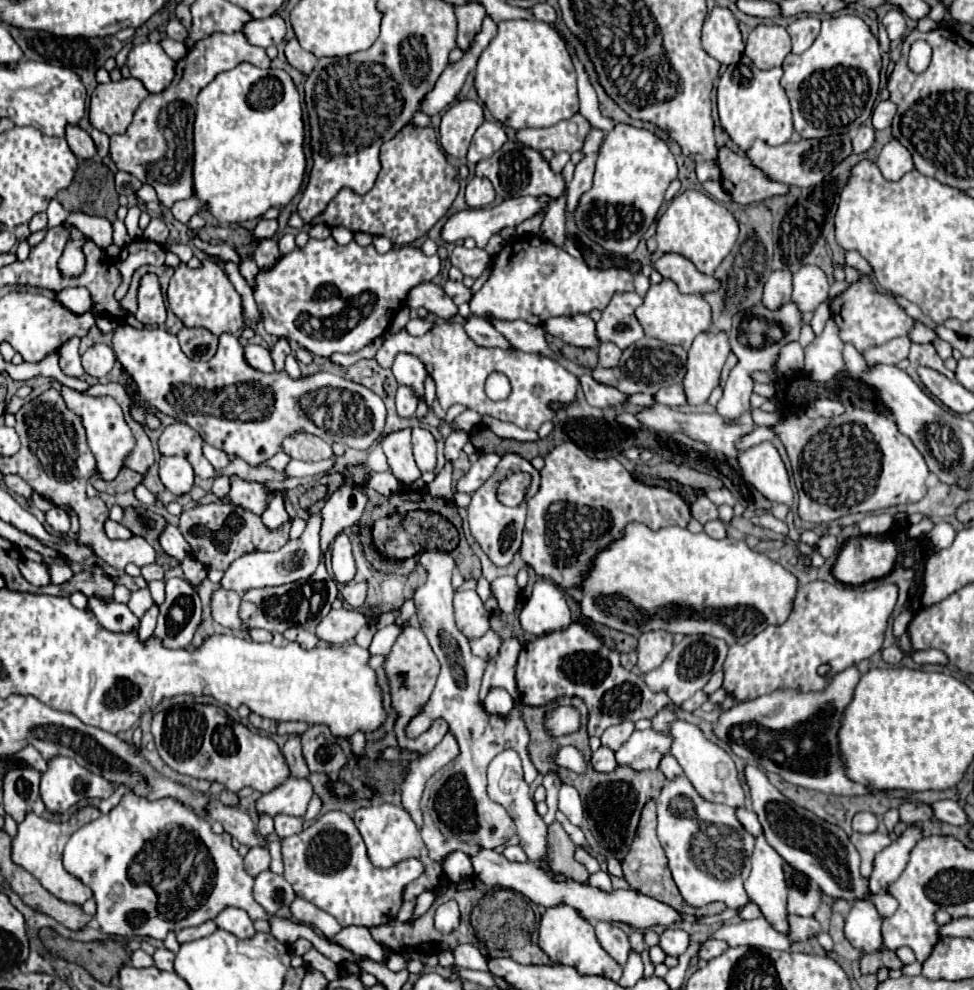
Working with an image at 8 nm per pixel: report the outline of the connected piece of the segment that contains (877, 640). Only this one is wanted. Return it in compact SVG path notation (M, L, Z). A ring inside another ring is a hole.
M826 581L800 585L794 611L782 627L766 627L762 635L756 635L746 645L730 647L722 667L724 691L736 701L750 701L776 689L824 691L836 673L872 657L882 647L896 597L896 585L880 585L870 591L834 587ZM820 665L830 665L830 671L820 675Z

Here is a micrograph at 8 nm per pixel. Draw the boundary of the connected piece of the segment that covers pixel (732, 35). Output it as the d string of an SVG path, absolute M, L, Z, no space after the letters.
M714 7L706 17L702 29L702 47L722 65L738 63L744 53L744 41L730 9Z

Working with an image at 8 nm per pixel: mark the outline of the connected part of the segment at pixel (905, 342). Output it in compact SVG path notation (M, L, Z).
M902 337L902 339L892 339L888 343L884 343L884 345L870 347L868 351L862 353L862 357L868 363L868 367L874 367L874 365L896 365L902 359L908 357L908 349L910 349L910 339Z

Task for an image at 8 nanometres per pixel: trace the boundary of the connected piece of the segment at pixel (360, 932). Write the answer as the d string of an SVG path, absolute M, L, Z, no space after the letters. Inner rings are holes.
M344 927L334 941L346 949L350 949L356 955L362 957L370 957L376 963L386 965L388 963L388 955L384 951L384 947L380 943L376 943L368 931L368 927Z

